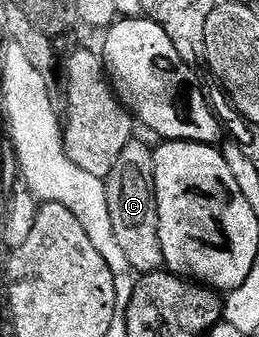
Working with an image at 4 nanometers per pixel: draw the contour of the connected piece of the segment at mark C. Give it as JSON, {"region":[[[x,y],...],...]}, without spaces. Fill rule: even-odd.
{"region":[[[139,140],[125,144],[125,148],[121,148],[121,156],[117,156],[117,164],[113,164],[113,172],[109,172],[105,181],[109,217],[113,219],[113,233],[117,236],[117,244],[121,244],[121,252],[125,252],[129,264],[140,275],[160,269],[164,261],[155,191],[154,149]]]}

